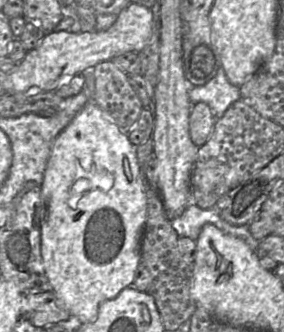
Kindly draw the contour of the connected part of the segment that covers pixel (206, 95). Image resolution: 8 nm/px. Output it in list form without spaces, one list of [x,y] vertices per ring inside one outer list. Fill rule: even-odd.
[[[220,66],[216,75],[206,84],[190,87],[188,95],[193,105],[198,102],[206,103],[218,120],[240,99],[240,88],[229,82],[223,67]]]

